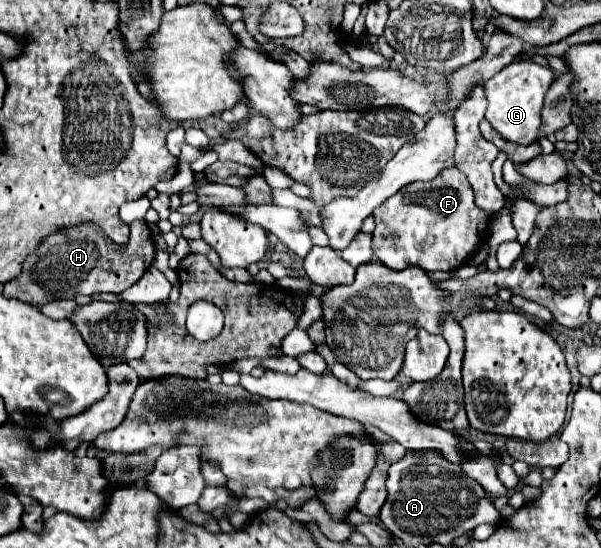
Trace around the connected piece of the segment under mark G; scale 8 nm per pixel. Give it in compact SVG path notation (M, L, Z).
M513 61L503 71L495 73L485 83L485 97L487 97L487 111L485 119L491 123L495 131L503 135L503 139L519 143L519 145L531 145L537 137L539 125L541 125L541 107L543 97L551 83L555 81L555 73L549 67L541 67L535 61Z

